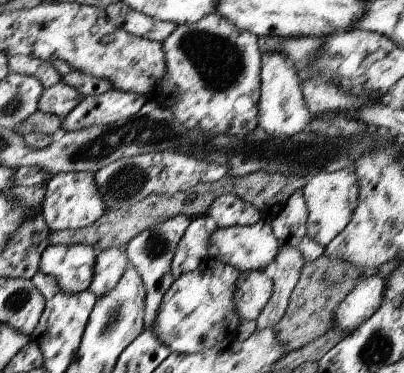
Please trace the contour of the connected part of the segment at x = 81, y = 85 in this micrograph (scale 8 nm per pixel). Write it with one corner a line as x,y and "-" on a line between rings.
53,60
51,63
60,73
61,80
75,88
82,96
89,97
95,94
102,94
113,88
111,82
89,74
74,70
67,62
61,60

